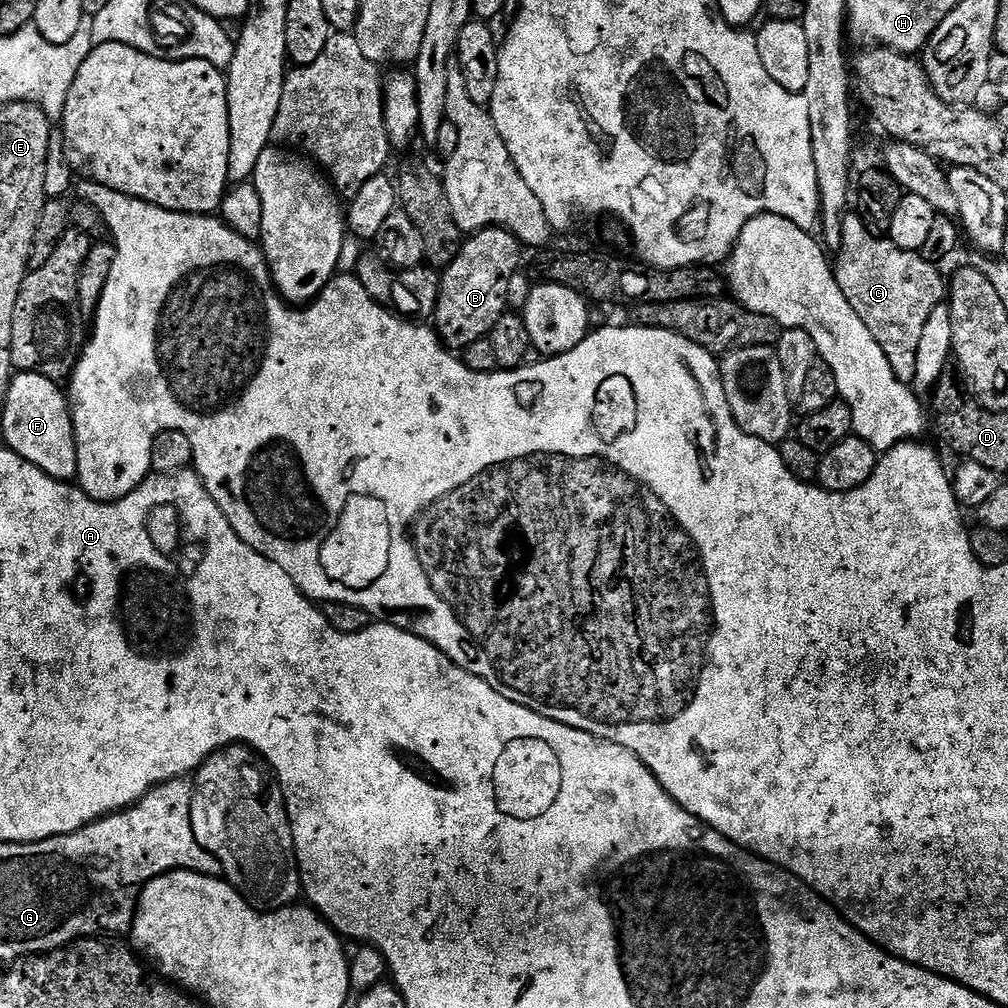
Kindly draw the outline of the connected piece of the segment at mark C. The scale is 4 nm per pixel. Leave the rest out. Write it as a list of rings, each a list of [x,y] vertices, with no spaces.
[[[855,214],[843,217],[841,244],[835,256],[836,282],[846,302],[854,314],[866,322],[897,378],[903,384],[911,385],[916,378],[918,341],[922,339],[926,318],[930,318],[937,304],[946,296],[945,277],[943,280],[936,269],[939,267],[919,252],[903,252],[894,247],[891,240],[871,236]]]

